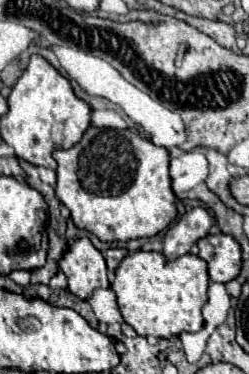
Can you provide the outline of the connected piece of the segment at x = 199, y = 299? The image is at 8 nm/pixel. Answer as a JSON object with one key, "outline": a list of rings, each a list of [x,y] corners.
{"outline":[[[135,251],[129,253],[117,267],[111,289],[117,295],[123,321],[131,325],[137,335],[169,339],[183,331],[195,333],[203,327],[201,309],[207,301],[207,285],[207,265],[197,255],[189,253],[175,261],[165,261],[161,253]]]}

